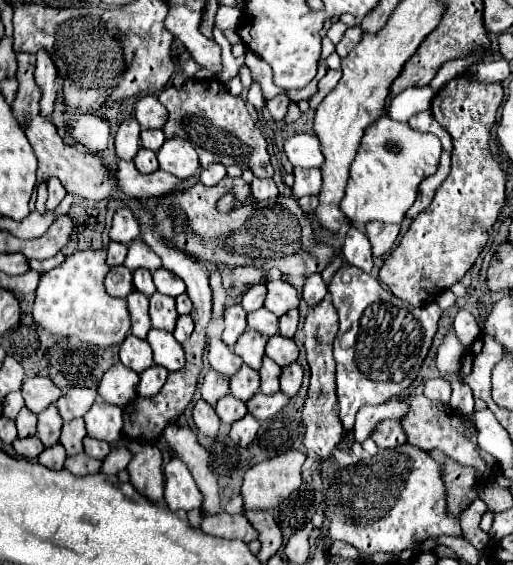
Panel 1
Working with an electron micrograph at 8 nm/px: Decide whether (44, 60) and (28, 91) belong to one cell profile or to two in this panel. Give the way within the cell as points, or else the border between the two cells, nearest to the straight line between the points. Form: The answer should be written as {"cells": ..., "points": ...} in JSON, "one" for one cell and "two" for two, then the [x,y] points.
{"cells":"two","points":[[36,54],[36,69],[34,78],[37,82],[37,85],[41,88],[42,91],[42,99],[40,102],[40,114]]}

